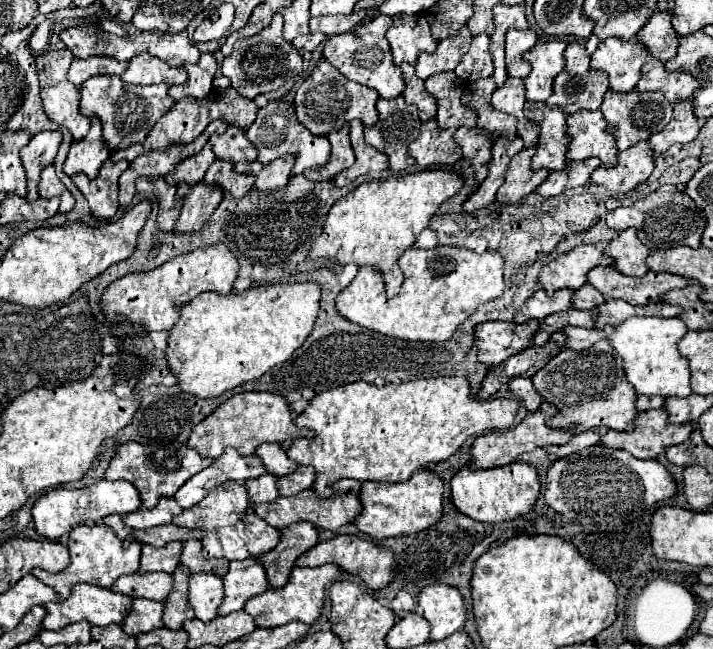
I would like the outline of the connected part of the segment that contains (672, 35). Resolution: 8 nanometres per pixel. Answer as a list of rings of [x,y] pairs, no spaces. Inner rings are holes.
[[[656,12],[636,34],[636,40],[644,44],[652,58],[666,64],[676,56],[678,36],[670,24],[670,12]]]

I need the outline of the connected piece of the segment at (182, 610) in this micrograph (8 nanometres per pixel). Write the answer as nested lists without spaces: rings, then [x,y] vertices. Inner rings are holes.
[[[178,566],[174,576],[174,588],[168,594],[166,608],[164,608],[164,626],[170,630],[180,630],[186,620],[192,620],[192,606],[188,606],[188,570]]]

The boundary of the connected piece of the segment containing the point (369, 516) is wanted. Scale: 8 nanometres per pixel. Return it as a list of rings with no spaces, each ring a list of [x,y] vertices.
[[[420,470],[410,476],[410,480],[400,484],[388,482],[364,482],[362,492],[362,512],[356,518],[356,526],[360,532],[384,540],[406,534],[416,534],[432,528],[442,518],[442,480],[432,470]]]

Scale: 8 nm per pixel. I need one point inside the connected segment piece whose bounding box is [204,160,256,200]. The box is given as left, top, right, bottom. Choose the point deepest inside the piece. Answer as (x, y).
(221, 173)

